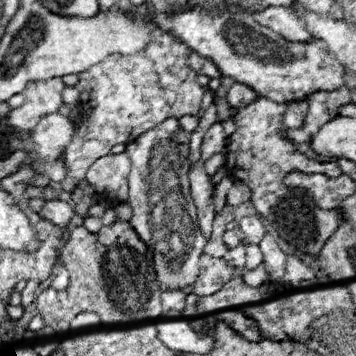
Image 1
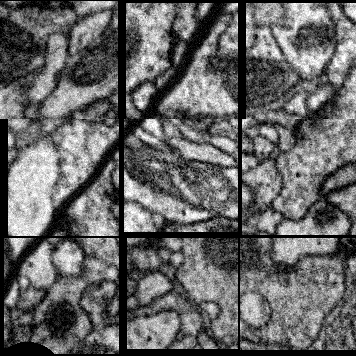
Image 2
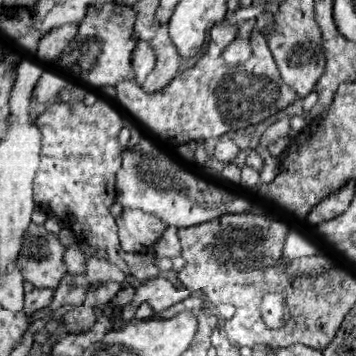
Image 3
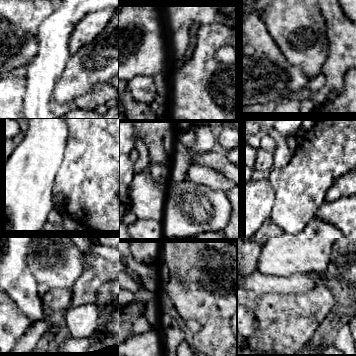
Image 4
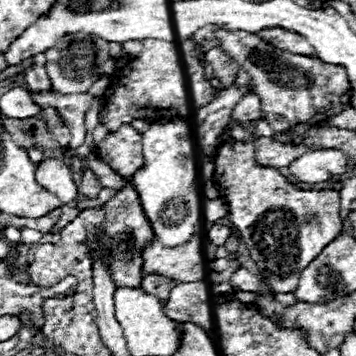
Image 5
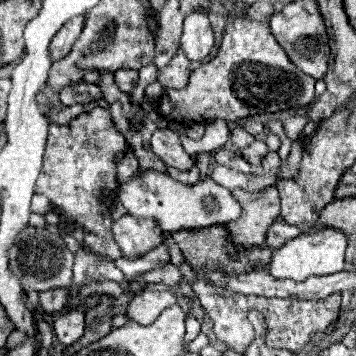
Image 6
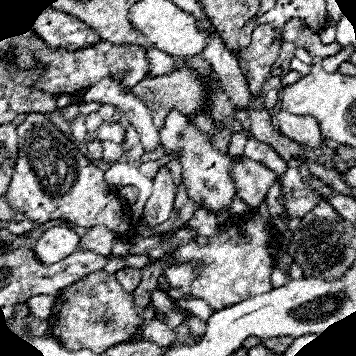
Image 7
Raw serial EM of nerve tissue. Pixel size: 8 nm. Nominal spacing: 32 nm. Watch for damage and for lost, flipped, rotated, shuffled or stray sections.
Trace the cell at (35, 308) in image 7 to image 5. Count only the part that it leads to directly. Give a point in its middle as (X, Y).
(349, 119)

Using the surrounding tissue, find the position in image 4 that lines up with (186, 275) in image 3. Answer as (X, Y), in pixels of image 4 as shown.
(170, 289)

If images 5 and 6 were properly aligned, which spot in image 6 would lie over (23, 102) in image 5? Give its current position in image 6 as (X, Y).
(69, 320)

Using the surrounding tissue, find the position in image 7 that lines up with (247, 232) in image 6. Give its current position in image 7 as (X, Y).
(181, 90)

